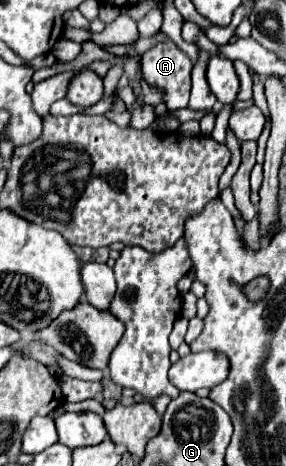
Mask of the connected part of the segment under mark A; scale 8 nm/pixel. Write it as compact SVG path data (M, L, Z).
M170 39L160 41L145 53L144 79L162 91L168 111L188 106L192 63Z

